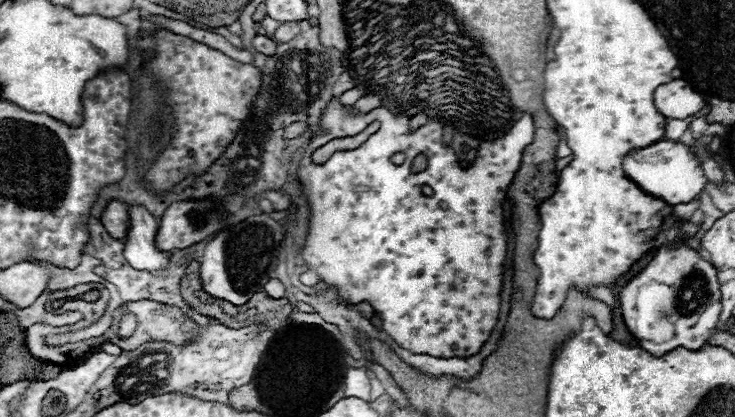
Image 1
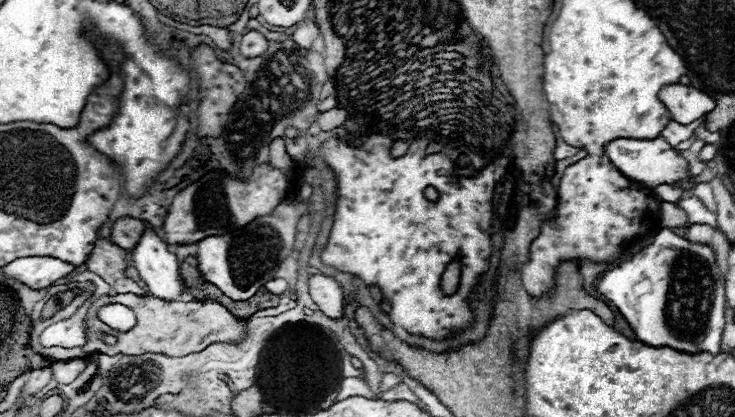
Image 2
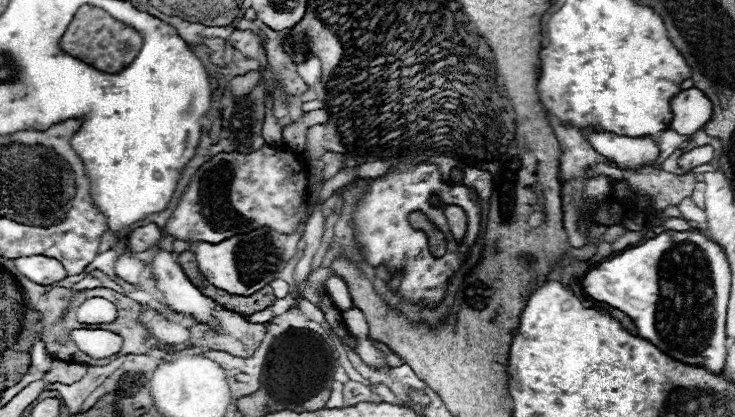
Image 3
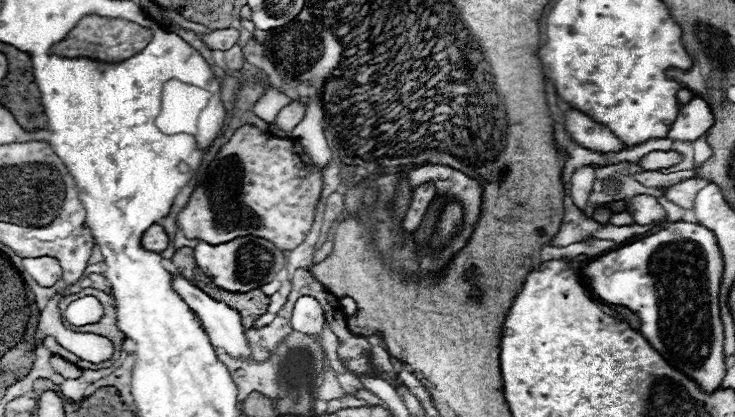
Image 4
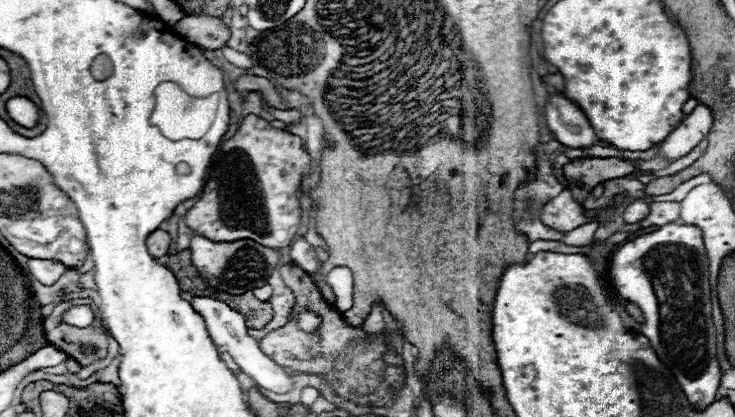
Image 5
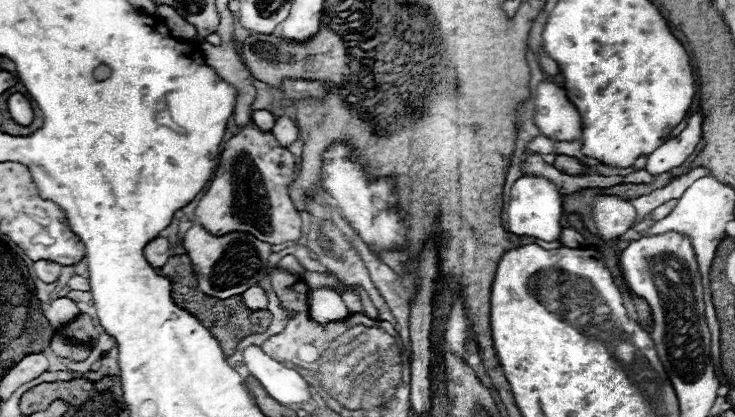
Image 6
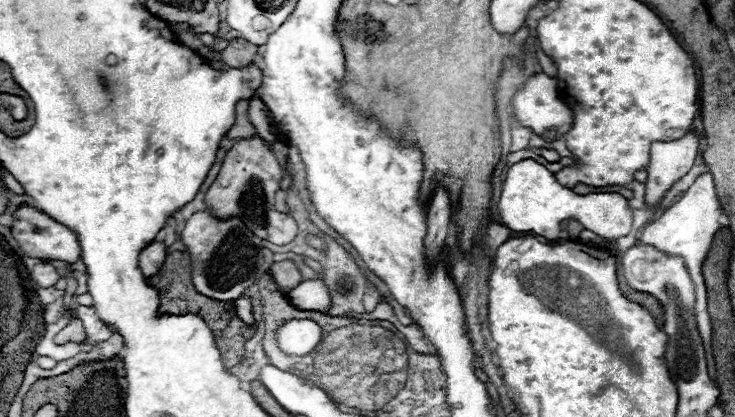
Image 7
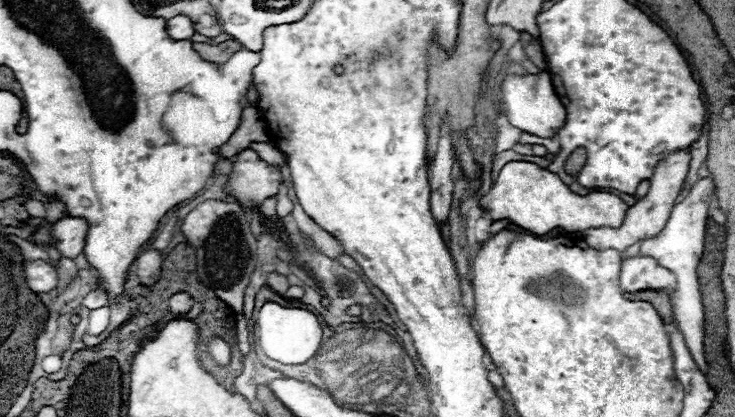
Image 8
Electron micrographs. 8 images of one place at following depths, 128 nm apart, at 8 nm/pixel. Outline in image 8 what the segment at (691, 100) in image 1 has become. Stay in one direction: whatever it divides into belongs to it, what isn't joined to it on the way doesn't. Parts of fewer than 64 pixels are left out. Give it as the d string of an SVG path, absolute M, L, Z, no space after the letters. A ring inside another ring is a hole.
M684 148L684 150L676 150L676 152L668 154L664 160L660 160L652 178L650 178L648 194L642 200L638 200L634 206L628 208L624 224L618 230L614 230L614 228L588 228L582 232L584 242L596 250L616 248L618 252L624 252L636 240L644 240L646 236L656 236L664 228L664 224L670 216L670 208L674 208L674 204L676 204L676 196L680 194L684 178L686 178L688 168L690 168L690 158L692 158L690 148Z

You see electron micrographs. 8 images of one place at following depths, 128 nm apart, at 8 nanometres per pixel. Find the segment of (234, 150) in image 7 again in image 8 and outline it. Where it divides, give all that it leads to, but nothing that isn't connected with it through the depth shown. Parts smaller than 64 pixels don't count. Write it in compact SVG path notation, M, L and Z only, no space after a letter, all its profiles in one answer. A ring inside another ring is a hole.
M252 148L238 152L234 158L236 160L232 164L232 172L228 176L224 192L234 196L242 208L260 212L258 208L262 206L262 202L278 194L278 186L282 180L280 172L260 160L258 152Z

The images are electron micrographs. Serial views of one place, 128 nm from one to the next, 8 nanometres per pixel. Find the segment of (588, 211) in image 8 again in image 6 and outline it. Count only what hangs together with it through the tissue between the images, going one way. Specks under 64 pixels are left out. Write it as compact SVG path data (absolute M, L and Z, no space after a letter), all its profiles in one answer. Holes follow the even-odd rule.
M528 176L514 182L508 202L508 226L512 234L534 236L546 242L558 240L562 232L560 216L562 216L562 200L560 200L560 192L554 188L552 182L538 176ZM598 196L594 200L594 220L604 238L618 238L636 220L636 210L630 202L616 196Z

